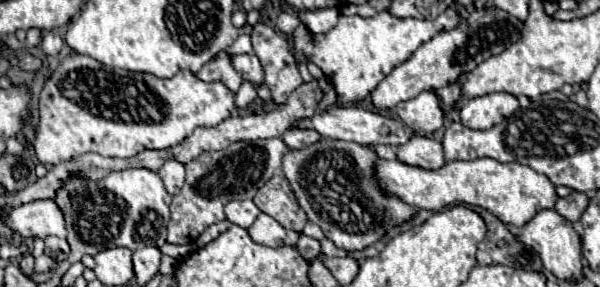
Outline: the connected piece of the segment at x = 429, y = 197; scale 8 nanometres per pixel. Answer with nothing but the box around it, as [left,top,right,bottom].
[374,157,558,227]

